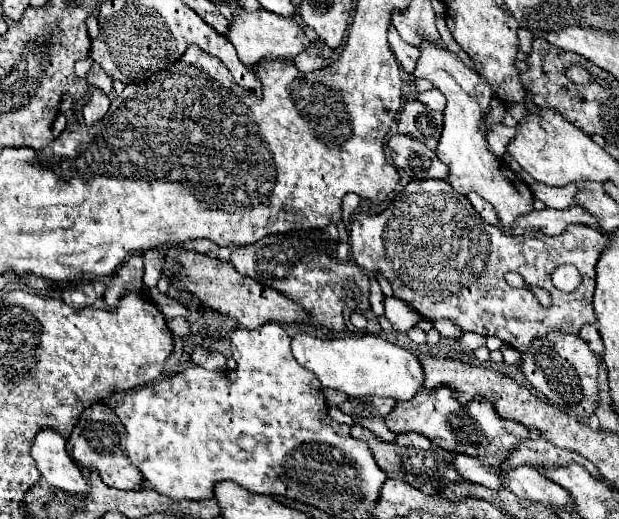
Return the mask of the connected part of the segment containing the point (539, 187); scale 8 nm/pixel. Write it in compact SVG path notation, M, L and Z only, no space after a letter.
M532 183L532 193L536 199L540 199L546 207L554 207L554 209L570 209L576 207L576 193L578 187L570 185L570 187L546 187L542 183Z

